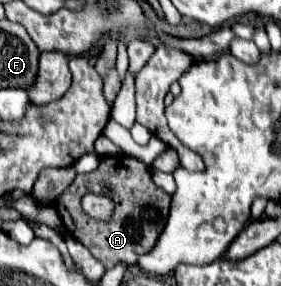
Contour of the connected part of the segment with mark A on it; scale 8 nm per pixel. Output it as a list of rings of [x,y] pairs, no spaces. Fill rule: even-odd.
[[[117,154],[111,160],[103,160],[95,172],[77,176],[73,184],[57,198],[55,208],[67,234],[79,240],[105,268],[113,268],[117,264],[131,268],[137,264],[141,254],[147,254],[157,244],[157,238],[161,236],[167,222],[169,202],[171,196],[153,184],[151,170],[143,162],[125,154]],[[87,192],[113,200],[115,208],[107,220],[97,220],[85,214],[81,208],[81,198]]]

